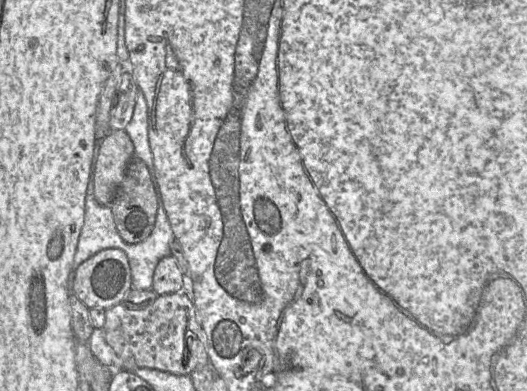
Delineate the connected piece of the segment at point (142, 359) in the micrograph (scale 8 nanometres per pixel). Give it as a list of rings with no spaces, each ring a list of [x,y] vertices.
[[[188,290],[160,295],[145,309],[131,310],[120,303],[107,309],[105,313],[105,340],[123,361],[124,370],[150,368],[189,375],[210,364],[206,335]]]

